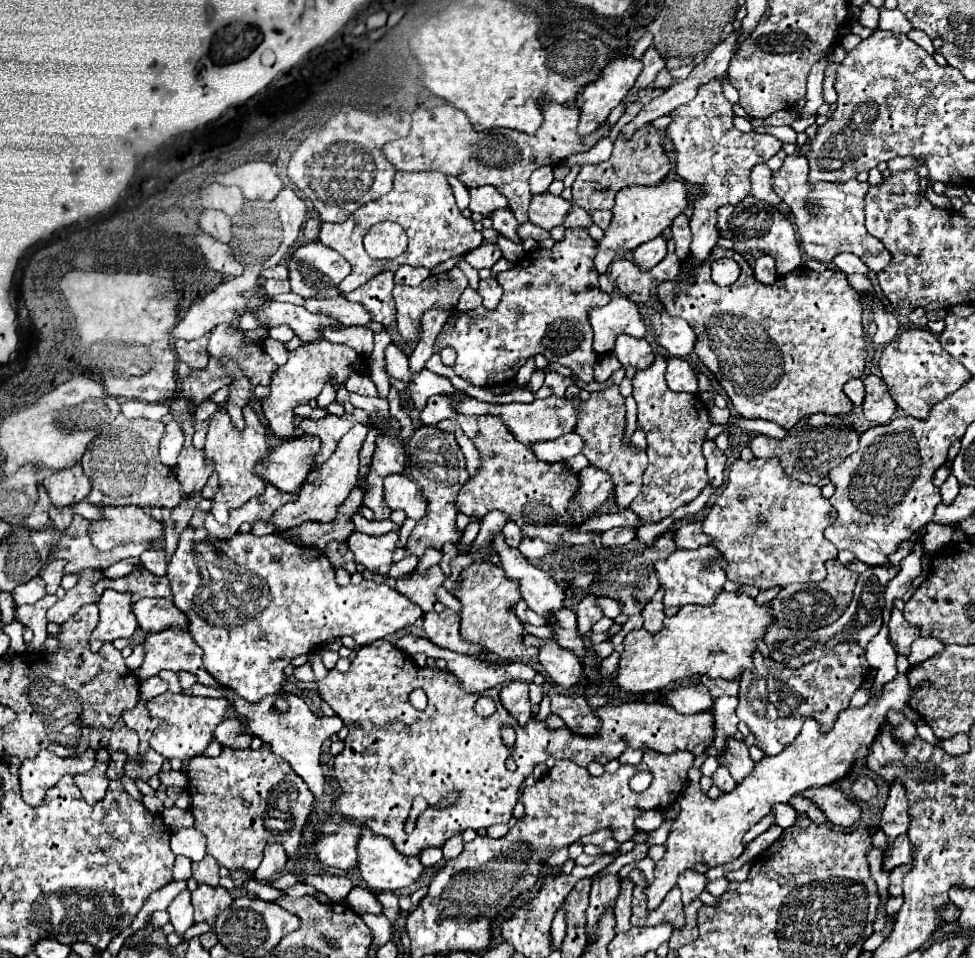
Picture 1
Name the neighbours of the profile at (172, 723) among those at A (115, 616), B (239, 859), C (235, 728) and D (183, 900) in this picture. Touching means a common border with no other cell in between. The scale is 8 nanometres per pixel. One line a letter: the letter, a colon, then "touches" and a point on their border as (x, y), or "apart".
A: apart
B: touches (196, 756)
C: touches (215, 729)
D: apart

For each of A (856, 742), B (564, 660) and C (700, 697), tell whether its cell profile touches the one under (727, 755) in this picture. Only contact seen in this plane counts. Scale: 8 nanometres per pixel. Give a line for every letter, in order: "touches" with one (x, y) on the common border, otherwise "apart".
A: touches (748, 774)
B: apart
C: apart

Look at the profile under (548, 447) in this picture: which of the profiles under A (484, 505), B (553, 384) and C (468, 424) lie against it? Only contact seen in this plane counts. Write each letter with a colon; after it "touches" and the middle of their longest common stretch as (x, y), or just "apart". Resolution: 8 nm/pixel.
A: touches (542, 461)
B: apart
C: apart

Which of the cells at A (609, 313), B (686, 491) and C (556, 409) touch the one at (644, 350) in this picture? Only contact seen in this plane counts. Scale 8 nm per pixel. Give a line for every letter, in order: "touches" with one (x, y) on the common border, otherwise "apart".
A: touches (626, 334)
B: touches (649, 365)
C: apart

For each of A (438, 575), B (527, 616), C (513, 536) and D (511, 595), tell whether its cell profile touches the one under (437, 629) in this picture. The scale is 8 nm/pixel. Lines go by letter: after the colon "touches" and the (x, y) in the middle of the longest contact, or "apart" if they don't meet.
A: touches (434, 611)
B: apart
C: apart
D: touches (464, 638)

